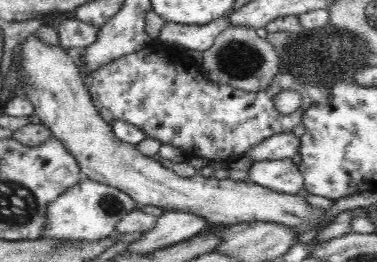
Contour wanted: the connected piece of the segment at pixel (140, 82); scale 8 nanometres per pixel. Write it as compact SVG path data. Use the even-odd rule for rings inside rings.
M175 48L167 52L141 49L129 53L85 76L84 84L89 90L90 96L107 108L114 118L120 118L129 125L135 125L135 128L141 130L147 138L158 139L163 145L173 145L173 147L186 152L188 157L202 157L209 161L221 159L225 165L243 157L249 147L267 139L267 137L292 132L301 123L302 113L308 108L311 109L311 104L328 100L331 89L331 87L320 85L320 83L316 85L303 84L289 70L285 71L280 68L267 89L249 93L221 83L217 79L209 80L192 53L185 53L185 51ZM287 89L296 91L302 96L302 109L293 111L291 115L281 115L275 107L275 97Z

